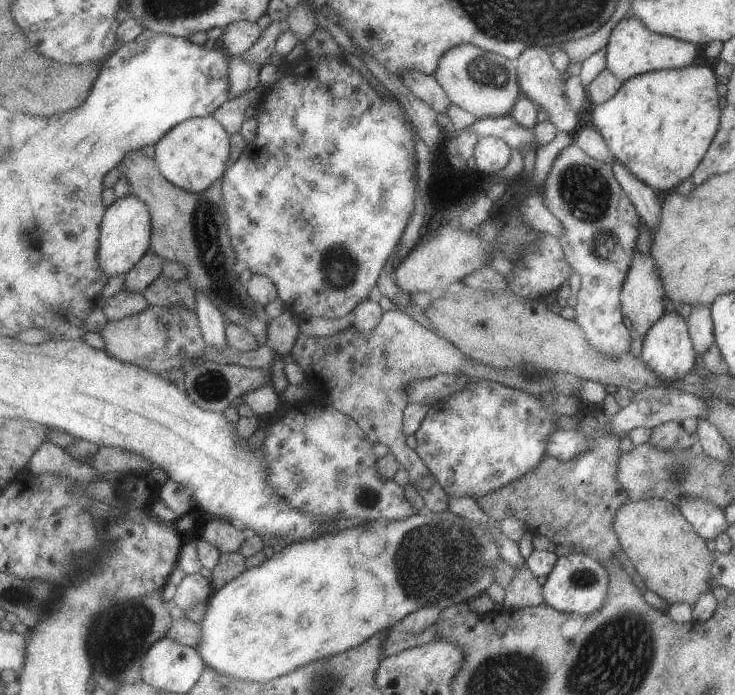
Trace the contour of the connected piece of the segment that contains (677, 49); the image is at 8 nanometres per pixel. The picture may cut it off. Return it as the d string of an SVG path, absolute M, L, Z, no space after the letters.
M624 16L612 29L605 48L606 70L620 82L639 74L690 66L697 58L697 46L669 36L649 32L639 20Z

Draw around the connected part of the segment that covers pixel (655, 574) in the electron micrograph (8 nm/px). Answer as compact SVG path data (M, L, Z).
M659 499L629 501L617 508L617 512L613 516L613 531L617 534L623 553L643 580L646 590L661 598L668 606L687 604L692 607L701 594L712 592L711 584L709 584L709 578L711 578L709 572L711 562L713 562L713 553L707 550L706 541L699 538L695 530L677 510L677 506L671 502Z

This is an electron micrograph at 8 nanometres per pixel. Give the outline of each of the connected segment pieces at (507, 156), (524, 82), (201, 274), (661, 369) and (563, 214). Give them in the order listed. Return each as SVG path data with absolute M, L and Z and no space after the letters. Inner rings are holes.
M497 136L482 137L477 144L474 158L477 170L486 174L497 174L511 162L513 148Z
M542 47L527 48L519 56L519 59L515 60L515 63L518 66L522 93L537 102L540 108L543 108L543 112L547 115L547 121L555 126L557 133L569 134L573 132L573 126L577 124L577 113L569 108L569 102L563 94L563 78L561 78L561 73L551 66L546 50Z
M141 150L131 151L124 158L122 168L129 178L132 185L132 193L141 198L147 204L151 212L151 224L153 224L153 237L149 252L143 256L139 265L135 266L129 273L126 274L124 289L125 292L131 294L143 294L157 278L163 275L163 264L166 261L176 261L183 266L187 266L192 288L201 290L203 294L207 294L223 312L228 324L239 324L245 330L249 330L251 334L259 338L259 344L265 345L267 342L267 324L271 322L271 314L267 314L265 306L255 304L254 299L248 291L248 286L239 273L235 271L235 263L239 260L237 252L235 252L233 238L229 231L227 219L226 195L223 194L223 177L215 182L211 189L203 190L203 192L190 192L175 186L159 169L156 158L151 158L147 154L143 154Z
M676 311L663 314L657 322L651 326L647 334L642 338L641 362L647 366L647 370L657 376L661 382L671 384L685 376L691 368L697 365L698 357L693 349L685 320Z
M573 143L564 147L555 160L543 186L543 205L547 211L561 222L563 234L559 238L565 261L571 266L573 272L581 278L581 285L577 292L576 304L573 308L573 322L579 326L587 343L607 356L609 360L625 354L630 350L633 334L623 325L620 293L625 280L625 274L631 266L631 256L635 250L640 220L653 234L657 230L661 202L657 200L656 192L647 184L639 182L621 162L613 159L613 164L607 166L603 162L595 162L589 158Z

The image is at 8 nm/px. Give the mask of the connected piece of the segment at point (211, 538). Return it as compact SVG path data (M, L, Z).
M215 518L205 525L203 537L207 542L215 544L223 554L239 552L248 534L232 522Z

